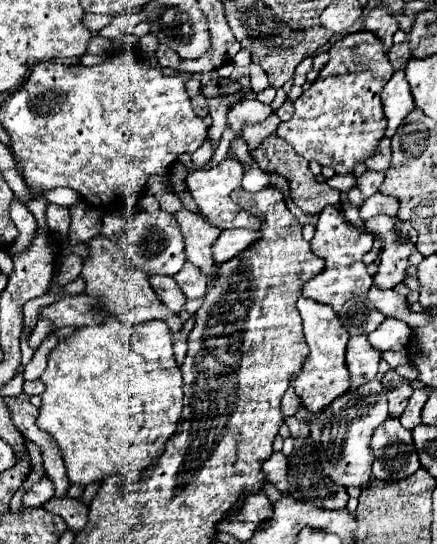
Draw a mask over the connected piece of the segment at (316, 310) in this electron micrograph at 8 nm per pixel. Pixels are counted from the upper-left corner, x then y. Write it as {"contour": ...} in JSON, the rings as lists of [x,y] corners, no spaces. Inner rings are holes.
{"contour":[[[303,296],[297,300],[297,308],[303,318],[303,332],[305,332],[305,342],[309,346],[309,354],[301,366],[301,372],[291,378],[291,386],[295,388],[303,406],[311,412],[317,412],[329,406],[337,396],[341,396],[349,388],[349,376],[345,366],[345,346],[349,334],[339,324],[339,318],[333,308],[315,304],[315,300],[307,300]]]}

